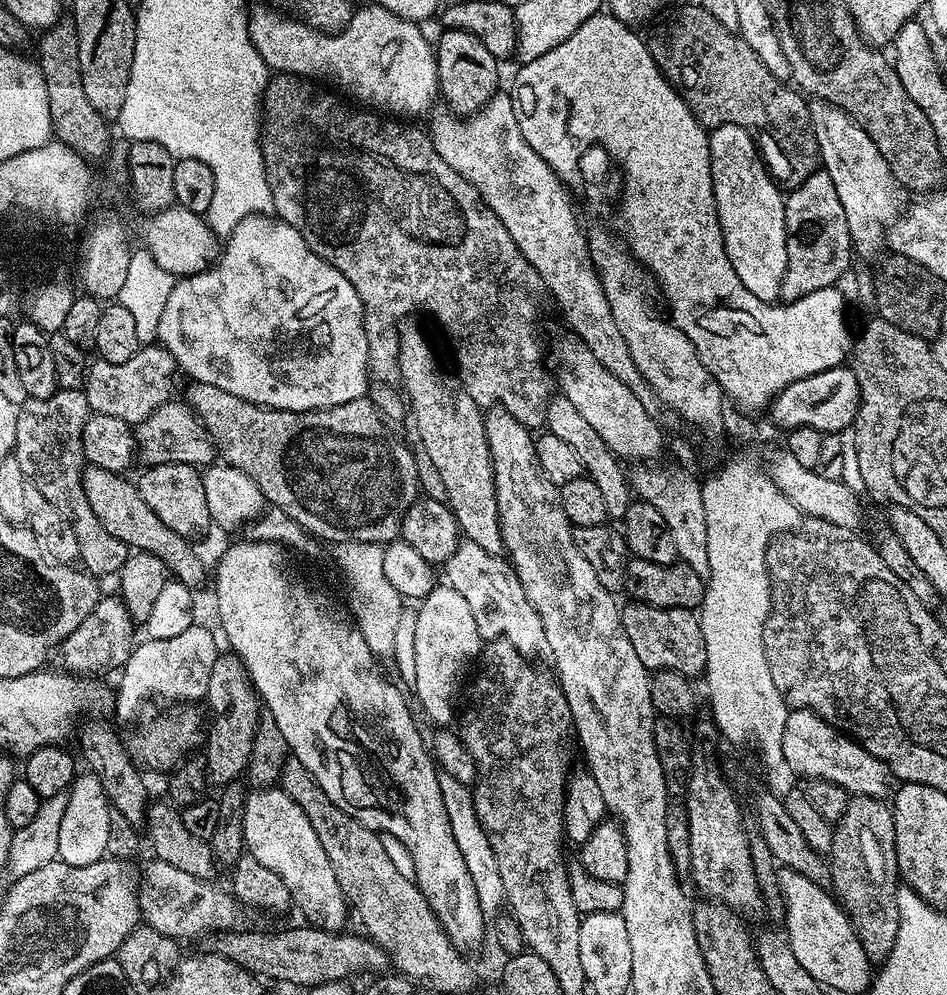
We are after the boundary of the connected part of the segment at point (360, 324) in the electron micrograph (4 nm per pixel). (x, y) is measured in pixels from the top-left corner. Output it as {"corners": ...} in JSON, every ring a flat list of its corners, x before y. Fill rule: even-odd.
{"corners":[[257,214,242,218,234,226,234,230,222,244,222,251,215,264,204,272,177,279,173,283,170,294,166,298,166,306,162,309,162,318,156,331,159,343,176,360,177,365,195,382,206,382,210,386,218,386,218,390,226,390,229,394,238,394,238,398,246,398,246,402,254,402,263,408,277,408,291,412,309,412,330,406,342,406,342,402,354,402,365,399,368,388,368,343,364,329,364,307,358,298,358,290,350,286,350,282,334,266,330,266,310,246,306,246,306,238,294,230,284,220,273,218,268,214]]}

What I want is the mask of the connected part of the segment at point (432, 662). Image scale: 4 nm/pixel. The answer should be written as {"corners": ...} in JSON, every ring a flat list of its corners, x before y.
{"corners":[[446,582,432,588,417,608,420,609,414,613,415,673,411,687,416,691,421,710,433,720,433,725,448,726,453,723,452,699,456,696,460,675,471,660,473,663,479,657,482,639,466,598]]}

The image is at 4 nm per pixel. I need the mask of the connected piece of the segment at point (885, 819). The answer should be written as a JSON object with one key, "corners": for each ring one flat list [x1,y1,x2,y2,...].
{"corners":[[852,796,846,814,835,821,830,853,830,886,862,942,868,959,882,962,898,938,896,831,892,809,878,796]]}

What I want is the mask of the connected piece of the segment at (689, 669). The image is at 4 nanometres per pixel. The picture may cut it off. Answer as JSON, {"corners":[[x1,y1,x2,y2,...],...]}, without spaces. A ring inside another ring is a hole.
{"corners":[[627,601,620,610,620,621,638,654,649,670,678,671,689,678,699,677,706,666,706,642,702,638,699,615,690,608,655,608,640,601]]}

